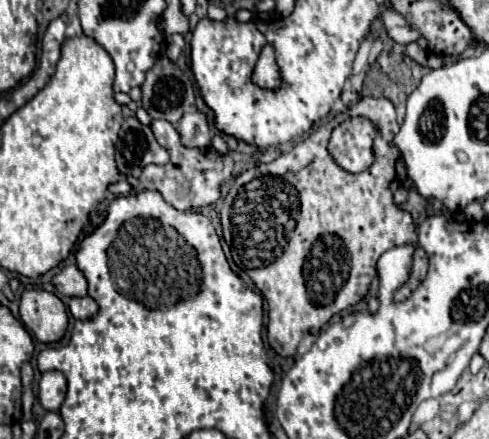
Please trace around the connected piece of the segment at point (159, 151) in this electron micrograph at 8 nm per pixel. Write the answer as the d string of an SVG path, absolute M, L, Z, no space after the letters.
M136 117L122 123L120 139L116 143L116 165L122 175L140 177L144 165L166 165L168 151L156 141L150 125L142 125Z

